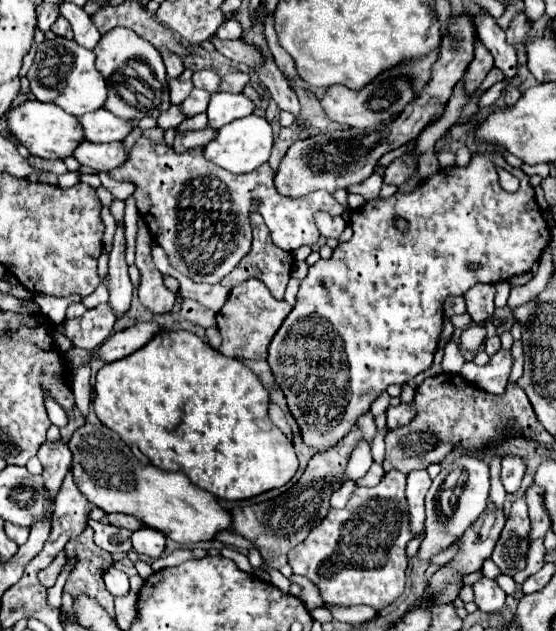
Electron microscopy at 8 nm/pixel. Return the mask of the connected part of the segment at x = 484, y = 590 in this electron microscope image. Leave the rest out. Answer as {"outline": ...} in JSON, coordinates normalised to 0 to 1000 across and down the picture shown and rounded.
{"outline":[[[867,916],[849,932],[853,932],[853,954],[860,967],[881,973],[881,970],[896,970],[906,960],[910,941],[899,935],[899,929],[888,919]]]}

